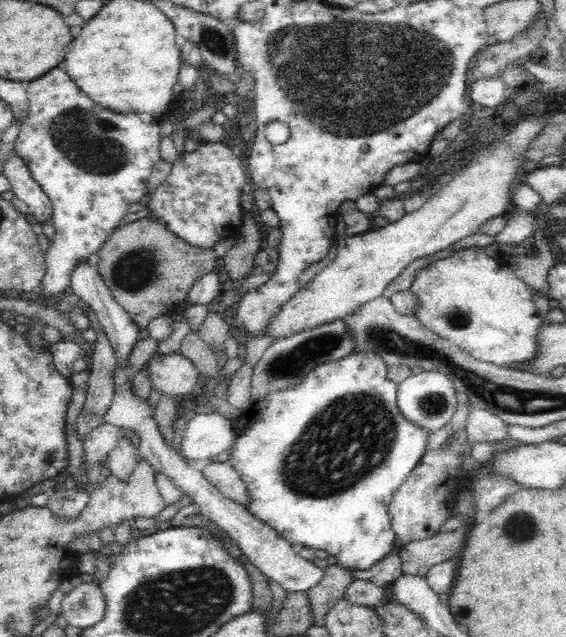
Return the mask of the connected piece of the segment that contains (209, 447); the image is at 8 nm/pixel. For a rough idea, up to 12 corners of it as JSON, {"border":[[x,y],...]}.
{"border":[[200,411],[186,424],[189,463],[212,462],[231,449],[234,424]]}

